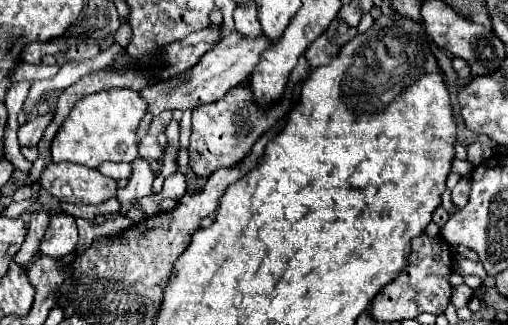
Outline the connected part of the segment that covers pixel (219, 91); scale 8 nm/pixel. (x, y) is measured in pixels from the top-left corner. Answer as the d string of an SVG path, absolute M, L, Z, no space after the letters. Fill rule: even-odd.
M231 31L223 41L219 41L211 51L207 51L195 67L187 71L187 77L175 76L141 89L141 97L147 101L147 111L153 117L157 117L165 109L187 111L187 109L197 109L199 105L219 101L219 97L223 97L231 87L247 79L247 75L259 63L259 57L267 47L269 47L267 37L263 37L263 33L259 37L239 37L239 33ZM179 79L187 79L187 81L179 81Z

